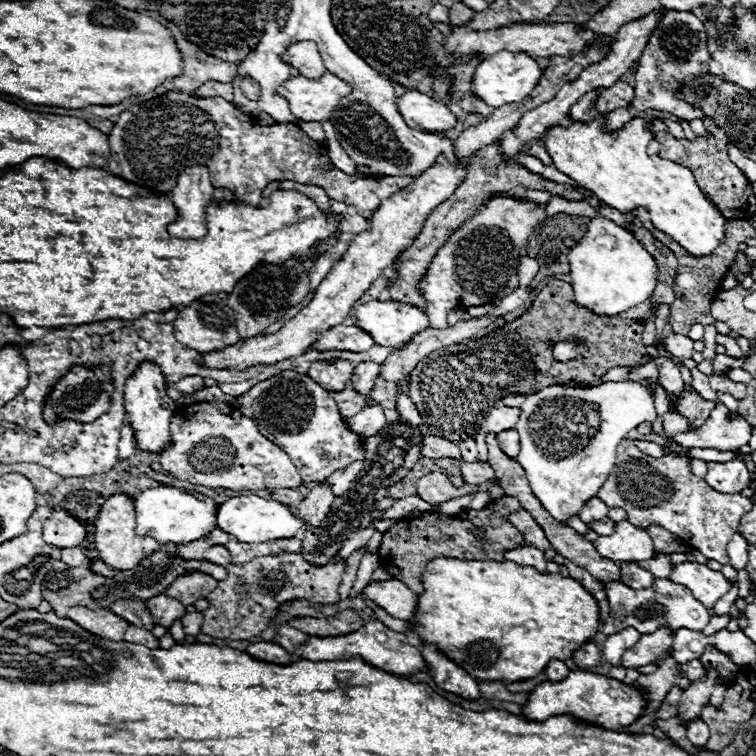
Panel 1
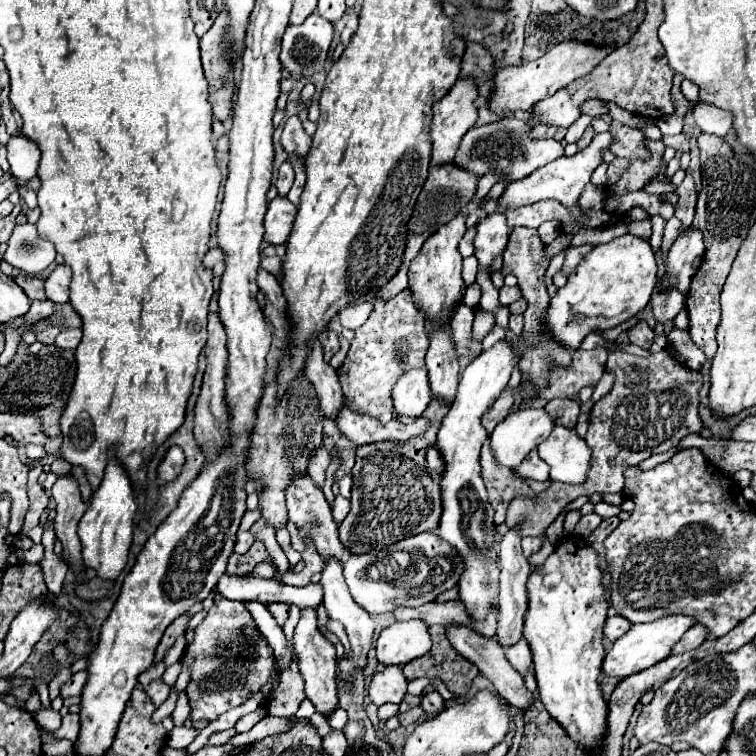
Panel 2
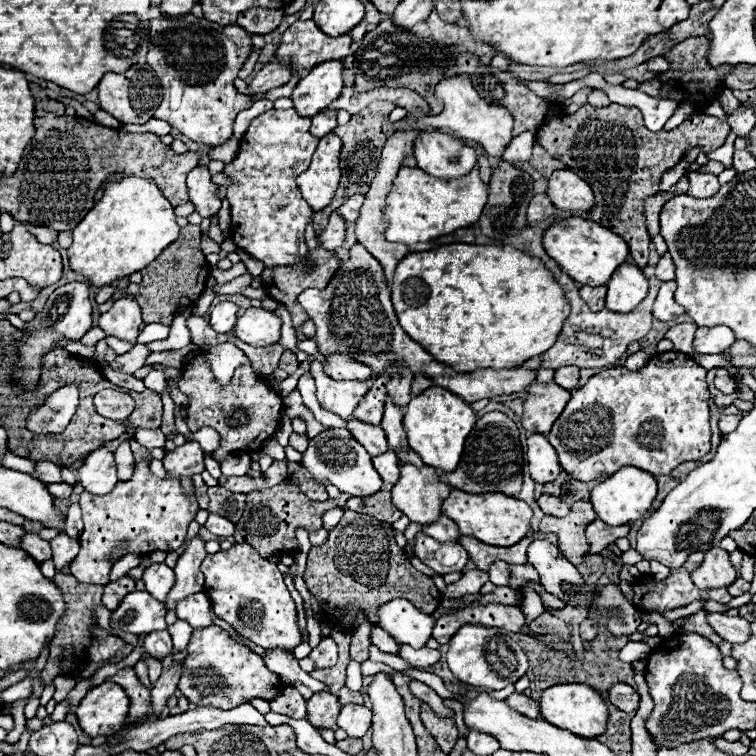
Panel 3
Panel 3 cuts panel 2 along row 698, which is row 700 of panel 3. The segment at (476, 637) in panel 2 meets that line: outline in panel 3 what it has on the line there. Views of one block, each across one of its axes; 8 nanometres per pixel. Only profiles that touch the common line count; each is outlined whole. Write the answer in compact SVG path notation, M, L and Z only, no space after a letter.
M514 692L512 696L506 698L506 702L508 702L508 706L516 708L520 714L524 714L528 718L540 718L540 704L536 700L532 700L532 698L524 696L524 694Z

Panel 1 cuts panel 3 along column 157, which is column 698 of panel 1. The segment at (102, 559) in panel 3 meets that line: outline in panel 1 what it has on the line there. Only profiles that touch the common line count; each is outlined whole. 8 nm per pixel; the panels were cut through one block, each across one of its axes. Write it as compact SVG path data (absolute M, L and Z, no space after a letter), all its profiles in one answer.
M622 440L618 446L618 458L610 478L596 494L608 508L622 508L628 520L636 526L662 526L664 530L680 536L694 550L700 550L708 560L728 564L728 542L738 532L740 520L752 510L750 498L742 494L722 494L710 488L702 478L690 472L690 458L686 456L662 456L652 458L640 452L632 440Z

